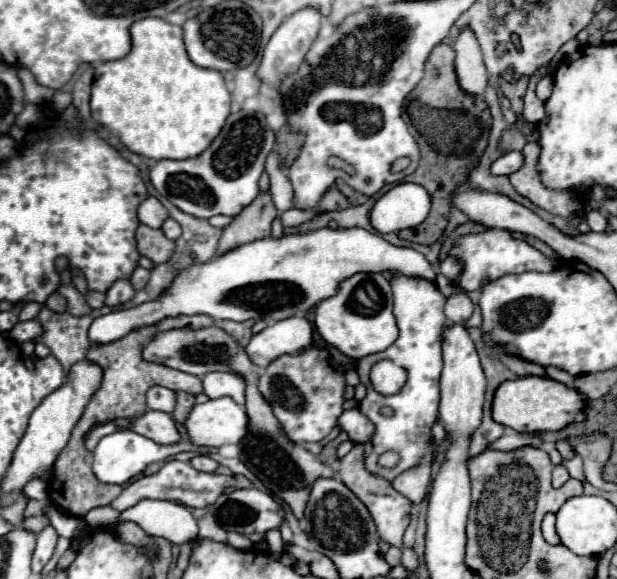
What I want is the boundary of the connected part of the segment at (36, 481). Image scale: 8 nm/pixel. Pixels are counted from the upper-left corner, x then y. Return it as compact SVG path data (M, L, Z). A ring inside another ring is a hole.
M31 478L31 482L27 482L27 486L23 488L23 492L25 492L29 498L43 500L43 498L47 498L47 484L45 484L41 478Z

